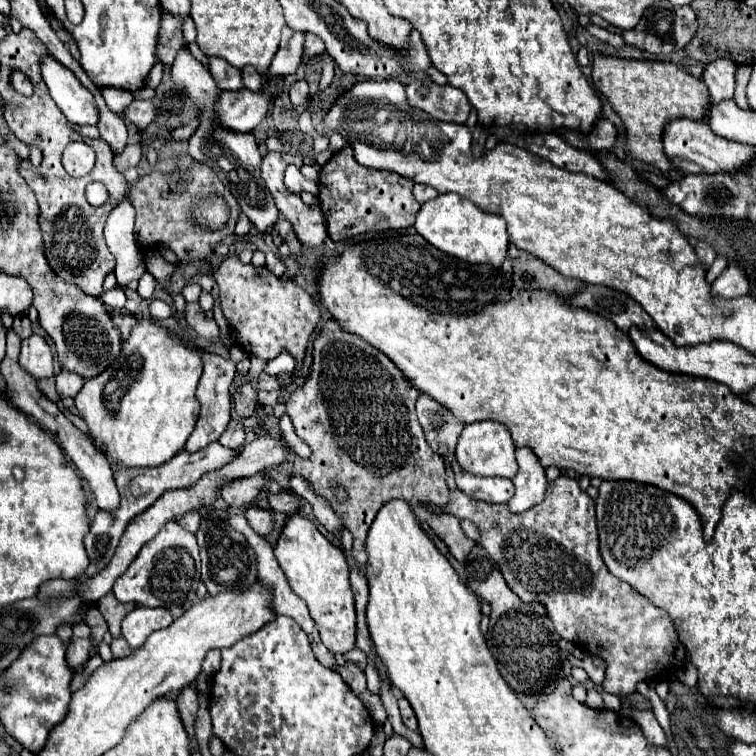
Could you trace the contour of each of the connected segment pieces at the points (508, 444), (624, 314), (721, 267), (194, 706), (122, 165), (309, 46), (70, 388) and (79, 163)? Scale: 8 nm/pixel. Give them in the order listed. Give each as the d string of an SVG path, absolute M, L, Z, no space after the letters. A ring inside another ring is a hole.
M479 421L479 423L469 423L465 425L457 449L455 449L455 459L459 467L471 475L479 477L507 477L511 479L517 473L517 463L515 463L515 445L511 441L511 433L507 427L495 421Z
M587 285L587 291L583 295L575 295L575 299L565 299L573 307L587 307L607 319L613 319L613 323L621 331L629 331L631 327L639 329L655 329L655 321L647 315L647 311L635 303L629 295L621 291L613 291L603 285Z
M717 255L715 258L715 261L713 262L713 265L709 268L707 274L706 274L706 280L709 284L712 284L718 276L725 270L727 267L727 260Z
M185 687L183 693L177 697L177 705L179 705L179 713L181 713L181 719L183 719L183 725L191 733L195 729L195 717L197 717L197 711L199 711L197 691L193 687Z
M127 145L125 151L113 159L113 165L115 165L119 171L125 171L125 169L129 169L129 167L137 167L139 161L141 161L141 155L143 155L141 145Z
M305 33L305 51L303 51L303 59L301 59L301 63L303 63L303 65L307 65L309 57L319 55L319 53L323 53L323 51L325 51L323 41L321 41L319 37L311 35L311 33Z
M61 371L55 379L57 379L57 393L61 399L75 397L85 383L85 379L79 379L79 375L69 373L69 371Z
M75 141L63 151L63 167L73 177L83 177L91 171L96 162L96 154L87 143Z

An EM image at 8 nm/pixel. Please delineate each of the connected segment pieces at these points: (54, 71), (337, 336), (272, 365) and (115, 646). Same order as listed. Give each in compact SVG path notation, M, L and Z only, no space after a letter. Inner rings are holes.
M51 55L41 57L39 67L51 99L63 111L67 121L73 125L95 125L99 119L95 99L91 91L79 83L73 71L67 71L67 67Z
M327 321L321 329L321 333L313 341L313 365L311 373L305 379L305 383L299 387L297 393L293 393L287 399L287 415L291 417L297 435L311 447L311 457L301 459L295 457L293 473L303 475L313 489L323 495L335 515L341 519L343 527L353 533L353 547L351 557L355 561L355 567L361 571L365 569L367 557L365 557L365 537L369 531L369 525L373 523L377 511L383 503L391 499L405 499L413 507L417 519L421 523L429 523L429 527L447 543L451 555L459 561L465 561L467 553L475 545L471 539L467 539L461 527L459 519L455 519L449 513L435 513L429 511L427 505L445 505L449 499L449 487L445 481L445 463L443 457L435 455L431 447L425 441L423 429L415 415L415 401L419 393L413 387L407 387L407 381L403 375L399 375L397 367L381 353L375 351L367 341L363 341L357 335L345 333L337 321ZM335 481L341 481L347 487L349 499L345 505L335 503L331 495L331 485Z
M283 351L273 361L266 363L264 372L268 375L276 376L284 371L294 371L295 361L288 351Z
M119 637L119 639L113 639L113 641L111 641L111 651L113 651L113 657L125 657L125 655L129 655L133 649L127 647L127 641Z

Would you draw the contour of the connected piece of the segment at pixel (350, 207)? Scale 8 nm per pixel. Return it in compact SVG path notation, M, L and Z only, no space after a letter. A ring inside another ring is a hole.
M351 147L335 153L319 175L319 201L327 219L327 231L333 241L345 241L357 233L401 229L415 223L421 205L413 197L413 183L387 171L375 171L353 159Z

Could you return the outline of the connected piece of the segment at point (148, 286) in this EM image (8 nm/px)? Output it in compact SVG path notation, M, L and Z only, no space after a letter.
M146 271L139 279L137 292L144 299L151 298L156 287L155 278L149 275L152 274Z

